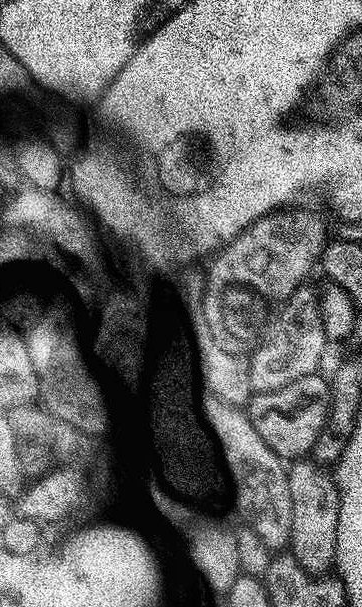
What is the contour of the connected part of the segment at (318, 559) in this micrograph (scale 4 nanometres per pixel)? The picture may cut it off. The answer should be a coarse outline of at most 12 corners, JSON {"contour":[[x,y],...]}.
{"contour":[[316,461],[289,467],[291,551],[334,570],[341,491]]}

